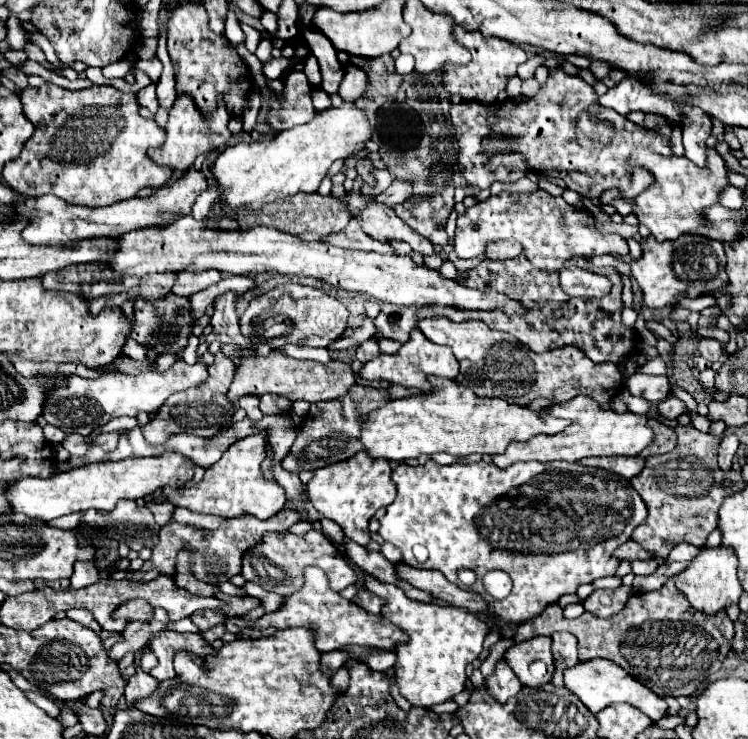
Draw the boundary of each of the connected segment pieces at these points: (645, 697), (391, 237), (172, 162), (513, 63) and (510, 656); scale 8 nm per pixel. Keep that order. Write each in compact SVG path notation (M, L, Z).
M592 659L586 663L578 663L574 667L568 667L566 669L566 687L588 707L590 713L598 713L600 709L604 709L612 703L628 703L628 705L640 709L642 713L646 713L652 721L658 721L664 717L664 713L668 709L664 699L660 699L656 693L646 689L646 685L642 685L640 681L630 677L630 673L626 673L620 665L612 663L610 659Z
M354 189L350 191L348 197L344 197L344 203L352 215L360 215L362 229L374 239L382 243L404 241L422 255L436 253L434 245L422 235L414 233L406 223L402 223L402 219L398 219L398 215L394 213L394 209L386 205L376 205L368 197L364 197L360 191L354 191Z
M176 97L174 101L174 107L172 111L168 113L170 119L168 119L168 125L166 125L166 141L160 149L150 149L148 151L148 157L152 161L156 161L158 165L164 165L164 167L170 167L174 173L176 171L184 171L184 169L190 169L194 159L206 151L212 151L214 145L222 147L226 145L226 135L230 133L228 131L228 121L230 121L230 115L226 113L226 109L222 109L222 105L218 107L218 111L214 113L212 119L204 119L202 115L198 115L196 111L196 105L194 101L190 101L190 97Z
M454 27L454 33L458 37L458 43L464 45L472 53L472 61L464 67L452 67L448 69L444 77L444 87L452 95L460 95L464 101L478 101L478 103L494 103L498 93L506 89L508 81L516 77L516 69L520 63L528 59L526 51L518 45L510 45L510 41L498 41L498 39L486 39L480 35L480 31L466 31L464 27Z
M538 635L528 641L512 645L504 653L504 661L518 675L522 685L540 687L550 681L554 671L550 643L552 643L550 637Z

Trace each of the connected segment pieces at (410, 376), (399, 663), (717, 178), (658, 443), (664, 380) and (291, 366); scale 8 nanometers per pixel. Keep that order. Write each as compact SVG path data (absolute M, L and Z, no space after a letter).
M414 329L410 333L410 341L408 345L402 345L398 353L394 355L384 355L380 353L376 359L368 361L362 365L360 375L368 381L388 381L390 385L402 385L408 389L420 389L426 391L430 389L426 375L438 375L438 377L448 377L448 379L456 379L458 375L458 361L452 355L452 349L446 345L436 345L432 341L428 341L418 329Z
M370 573L362 575L366 589L374 591L376 595L390 595L386 597L382 611L390 623L394 623L408 635L408 643L394 647L394 681L400 687L400 693L410 701L410 705L432 707L462 693L466 681L466 665L480 655L482 641L488 635L488 625L458 607L440 607L434 603L412 601L400 587L380 583Z
M638 149L632 155L630 163L634 167L644 167L656 177L654 185L644 189L636 197L632 207L638 221L650 229L656 241L678 239L680 235L688 235L700 225L706 225L702 211L714 203L720 203L720 193L730 185L730 181L726 179L726 163L716 151L710 151L710 169L698 169L686 157L664 157L650 149Z
M648 419L648 427L654 431L654 441L646 449L646 453L642 453L644 457L666 453L666 451L676 447L676 433L670 427L666 427L664 423L658 423L656 419Z
M636 371L634 375L628 377L626 389L630 391L630 395L656 403L670 395L670 381L666 375L646 375L646 373Z
M270 353L268 357L242 357L240 365L234 371L234 381L226 393L226 399L236 405L240 397L244 395L264 395L264 393L276 393L284 395L290 401L308 401L308 403L318 403L318 401L330 401L346 395L346 389L354 385L354 373L350 365L342 361L332 361L332 365L322 365L316 361L300 361L292 359L280 353Z

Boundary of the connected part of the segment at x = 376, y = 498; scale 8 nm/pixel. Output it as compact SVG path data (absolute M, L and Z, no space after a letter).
M356 453L346 461L316 469L312 481L308 483L308 499L320 515L336 521L350 541L358 545L368 545L368 521L380 507L388 507L396 497L396 485L392 483L390 473L392 469L388 461Z

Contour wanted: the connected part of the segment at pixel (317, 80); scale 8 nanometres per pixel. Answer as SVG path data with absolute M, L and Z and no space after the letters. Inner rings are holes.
M308 55L308 59L304 61L304 73L306 73L310 85L316 87L316 89L320 89L322 75L320 75L320 67L318 67L318 61L316 61L314 55Z

